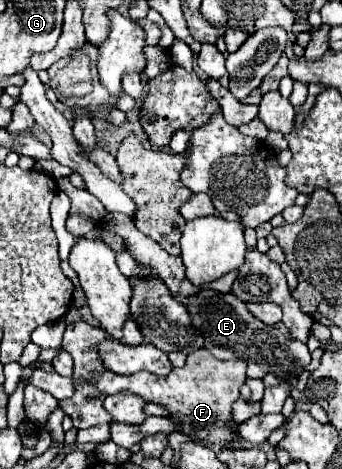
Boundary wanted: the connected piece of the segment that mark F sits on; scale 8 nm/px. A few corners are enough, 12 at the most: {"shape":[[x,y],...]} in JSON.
{"shape":[[207,349],[165,377],[105,371],[107,395],[129,389],[167,407],[195,441],[229,447],[245,359]]}

